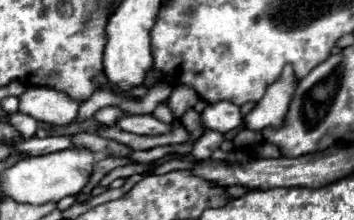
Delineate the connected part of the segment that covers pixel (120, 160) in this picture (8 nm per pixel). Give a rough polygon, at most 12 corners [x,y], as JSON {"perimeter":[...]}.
{"perimeter":[[126,157],[107,158],[94,165],[92,176],[82,193],[89,195],[113,169],[131,164]]}

